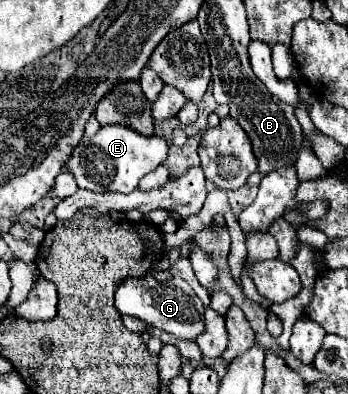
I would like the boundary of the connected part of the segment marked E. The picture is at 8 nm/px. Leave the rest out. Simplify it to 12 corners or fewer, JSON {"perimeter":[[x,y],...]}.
{"perimeter":[[105,125],[65,163],[79,189],[131,193],[165,139]]}

